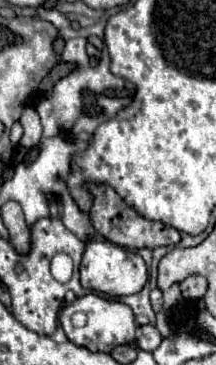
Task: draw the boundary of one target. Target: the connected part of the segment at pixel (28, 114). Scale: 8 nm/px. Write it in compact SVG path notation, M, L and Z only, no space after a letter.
M27 107L21 115L21 125L23 125L23 137L19 141L21 147L31 149L41 141L41 123L39 123L39 115L33 107Z

